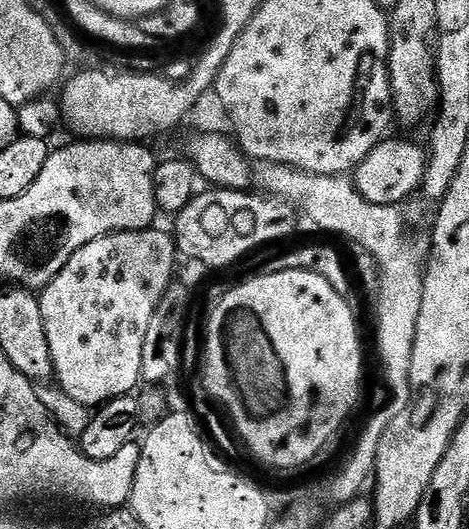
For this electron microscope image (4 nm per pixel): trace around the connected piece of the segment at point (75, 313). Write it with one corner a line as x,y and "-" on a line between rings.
156,229
127,230
125,234
107,234
104,238
86,244
81,250
74,252
74,256
70,256
70,264
66,264
66,268
62,268
62,272
58,272
58,276
54,276
54,280
39,295
42,320
46,324
46,340
50,340
50,354
54,360
55,381
60,381
57,382
59,389
64,390
66,396
70,396
70,400
76,400
80,408
85,408
85,406
99,408
105,406
108,402
112,402
115,398
127,398
135,391
132,389
136,385
141,385
146,332
150,332
150,320
154,320
154,312
158,308
162,296
174,281
172,273
176,270
176,258
178,259
175,237
169,231
167,234
164,230

